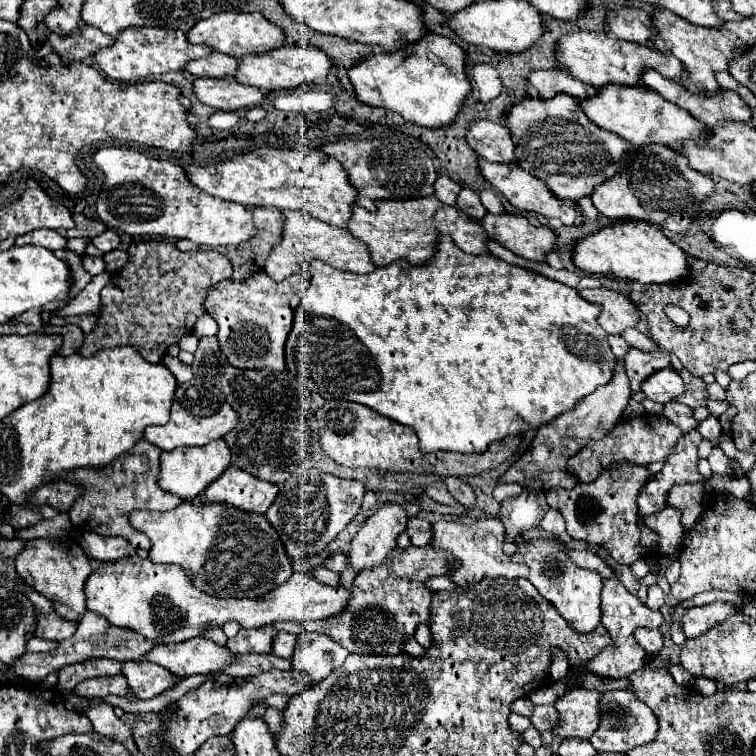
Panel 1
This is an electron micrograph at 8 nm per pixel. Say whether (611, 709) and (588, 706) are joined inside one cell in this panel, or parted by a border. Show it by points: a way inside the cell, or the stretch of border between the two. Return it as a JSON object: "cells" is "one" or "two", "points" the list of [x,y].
{"cells":"two","points":[[589,739],[590,736],[592,736],[592,734],[594,734],[594,732],[599,728],[601,722],[601,710],[599,707],[601,693]]}

